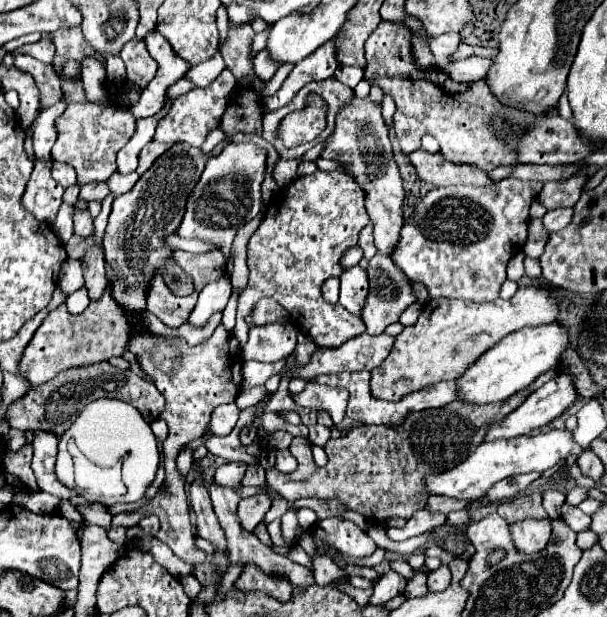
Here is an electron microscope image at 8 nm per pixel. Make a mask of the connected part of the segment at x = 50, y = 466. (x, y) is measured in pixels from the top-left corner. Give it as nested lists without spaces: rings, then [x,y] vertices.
[[[39,432],[35,434],[35,440],[33,440],[33,462],[31,462],[31,468],[35,472],[35,478],[37,478],[37,484],[43,492],[49,492],[53,496],[59,496],[59,498],[73,498],[73,492],[63,486],[57,476],[55,476],[55,458],[57,458],[57,436],[53,436],[51,432]]]

